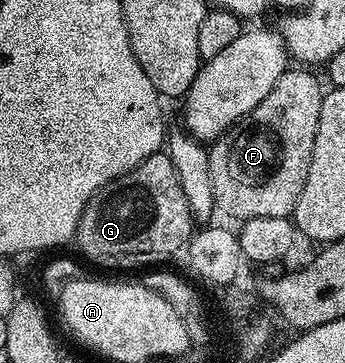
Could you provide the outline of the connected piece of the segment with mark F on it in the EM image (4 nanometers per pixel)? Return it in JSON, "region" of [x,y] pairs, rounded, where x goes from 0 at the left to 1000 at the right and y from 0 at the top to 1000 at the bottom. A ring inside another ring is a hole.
{"region":[[[870,182],[823,198],[817,215],[794,226],[794,248],[783,248],[783,259],[771,259],[771,270],[759,270],[730,309],[730,355],[722,364],[687,361],[675,386],[641,380],[603,408],[609,501],[620,501],[626,570],[641,587],[649,581],[655,592],[675,595],[684,612],[725,601],[843,598],[855,587],[875,512],[887,512],[887,479],[899,468],[910,413],[910,369],[922,358],[922,303],[939,267],[933,240],[904,198],[913,196]]]}

